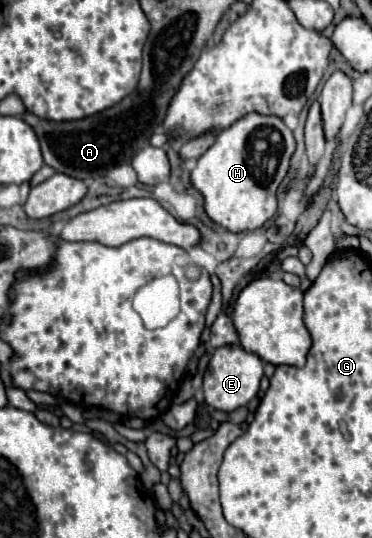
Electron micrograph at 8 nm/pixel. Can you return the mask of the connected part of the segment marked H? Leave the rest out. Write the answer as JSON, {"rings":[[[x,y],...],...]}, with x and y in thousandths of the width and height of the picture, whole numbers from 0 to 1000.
{"rings":[[[661,214],[661,221],[645,221],[640,229],[629,229],[629,236],[613,236],[608,243],[591,243],[581,251],[575,270],[532,296],[532,307],[511,325],[511,340],[543,359],[548,392],[581,418],[602,422],[618,433],[683,429],[699,426],[726,403],[737,403],[747,388],[742,355],[780,318],[780,296],[790,281],[796,262],[758,221],[737,214]]]}

